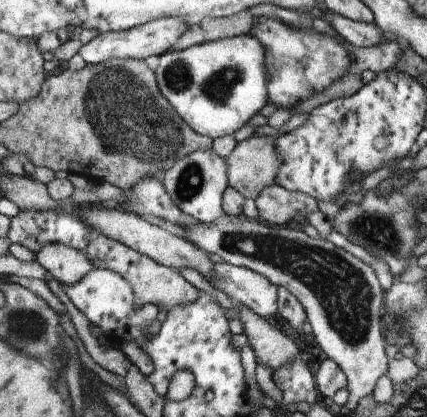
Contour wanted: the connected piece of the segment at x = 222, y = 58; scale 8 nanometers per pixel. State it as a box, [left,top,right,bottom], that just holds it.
[155,36,269,136]

